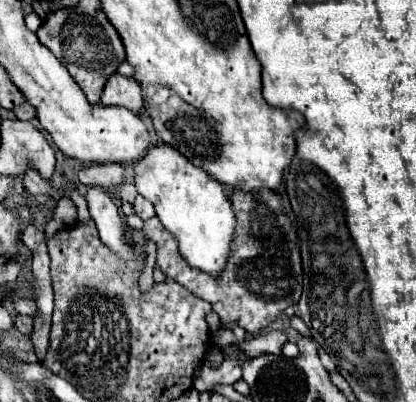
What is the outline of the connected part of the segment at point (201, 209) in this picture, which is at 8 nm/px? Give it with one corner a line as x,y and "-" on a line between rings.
157,144
157,146
149,148
145,158
135,162
135,186
137,186
137,192
155,206
157,218
161,220
165,230
169,230
175,236
175,240
179,244
179,252
185,258
185,262
191,268
203,270
211,276
219,276
225,270
225,264
229,260
229,248
231,248
231,242
235,236
235,212
233,212
230,199
223,194
223,186
219,182
211,180
205,170
201,170
201,168
193,166
189,160
185,160
185,156
181,156
169,144

